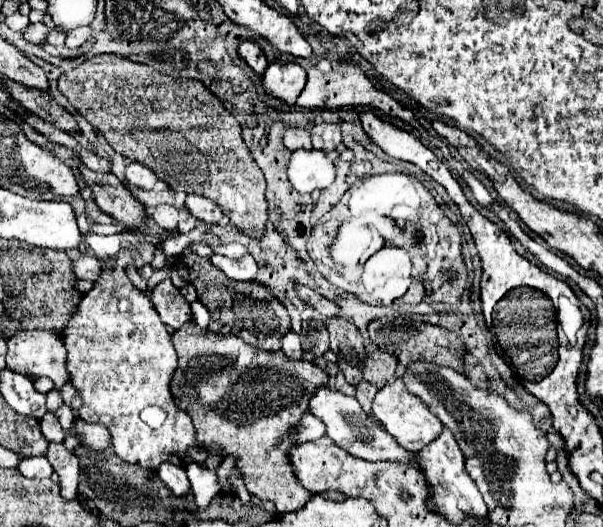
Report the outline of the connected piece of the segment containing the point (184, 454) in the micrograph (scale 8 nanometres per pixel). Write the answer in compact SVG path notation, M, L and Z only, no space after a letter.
M120 250L114 260L114 268L100 274L94 288L86 292L76 306L74 316L64 326L64 344L68 350L68 370L72 384L78 388L82 406L78 410L80 418L86 422L102 422L110 428L114 438L114 452L118 458L130 464L138 464L148 470L158 470L162 462L170 462L186 468L194 460L190 458L190 448L196 448L196 428L190 416L176 408L170 382L178 368L178 356L172 344L168 326L160 320L150 298L140 292L126 276L124 268L134 262L132 250Z

